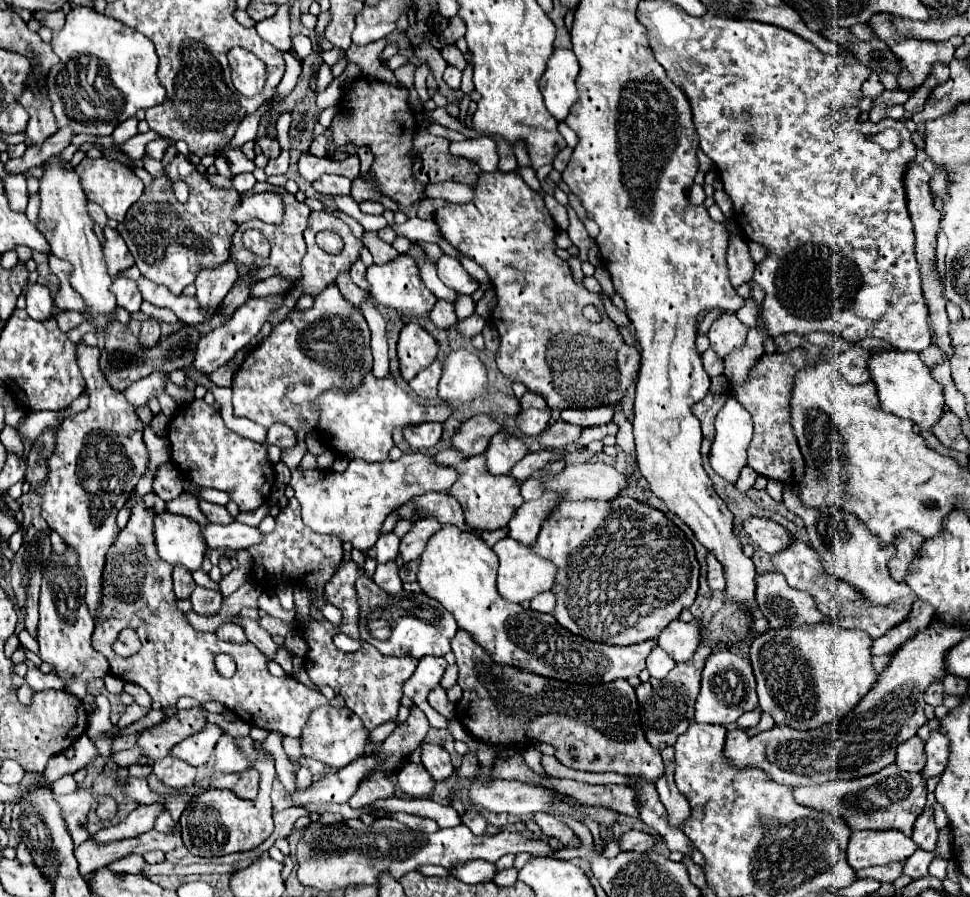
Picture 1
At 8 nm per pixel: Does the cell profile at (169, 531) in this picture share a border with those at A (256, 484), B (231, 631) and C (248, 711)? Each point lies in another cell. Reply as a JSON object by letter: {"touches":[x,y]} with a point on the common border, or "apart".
{"A":"apart","B":"apart","C":{"touches":[156,546]}}

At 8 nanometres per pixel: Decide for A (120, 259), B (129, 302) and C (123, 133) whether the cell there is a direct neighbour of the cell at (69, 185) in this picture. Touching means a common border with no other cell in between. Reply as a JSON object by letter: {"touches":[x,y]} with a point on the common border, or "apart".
{"A":{"touches":[105,262]},"B":{"touches":[112,292]},"C":"apart"}

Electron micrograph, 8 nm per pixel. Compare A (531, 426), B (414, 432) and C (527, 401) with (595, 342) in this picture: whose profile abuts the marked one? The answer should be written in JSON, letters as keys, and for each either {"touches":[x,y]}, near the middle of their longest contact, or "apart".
{"A":{"touches":[551,409]},"B":"apart","C":{"touches":[540,395]}}

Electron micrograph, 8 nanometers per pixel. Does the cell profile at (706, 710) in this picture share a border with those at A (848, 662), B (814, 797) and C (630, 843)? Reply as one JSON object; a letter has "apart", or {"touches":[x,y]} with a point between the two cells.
{"A":{"touches":[755,679]},"B":"apart","C":"apart"}

